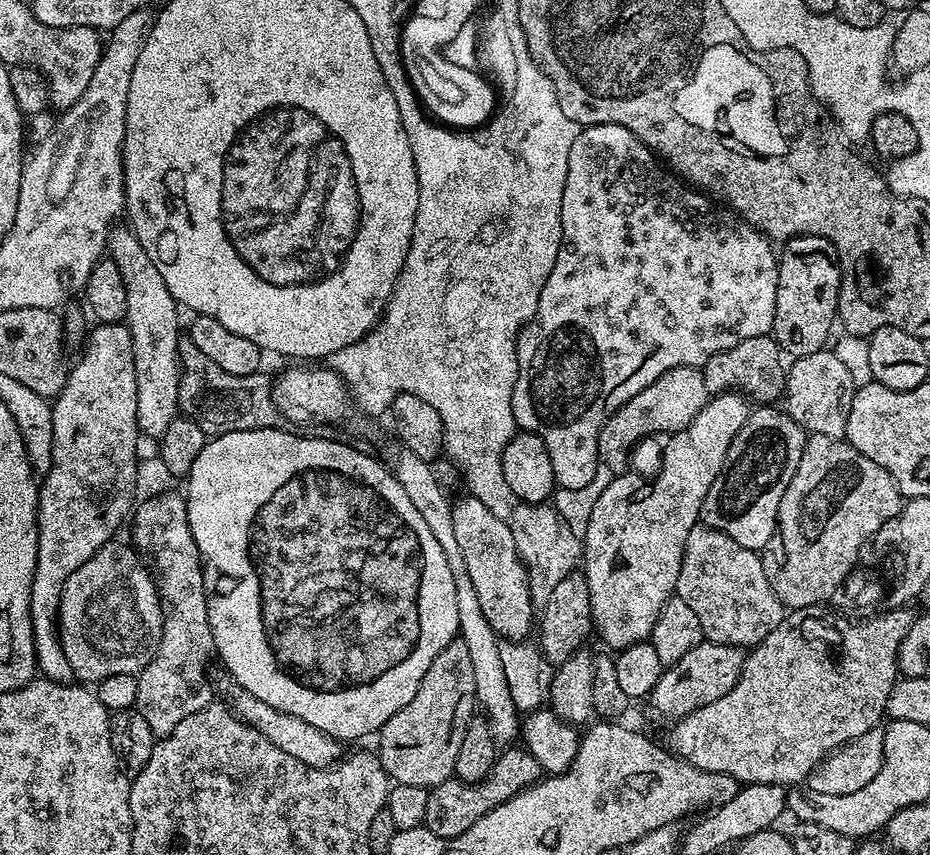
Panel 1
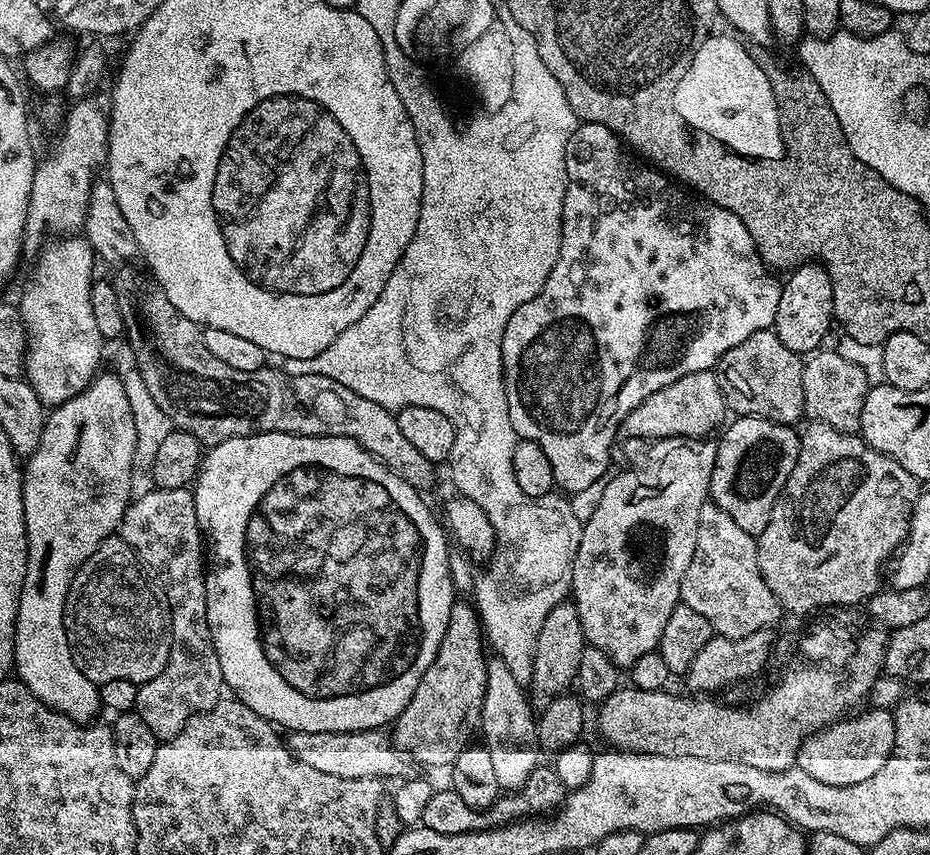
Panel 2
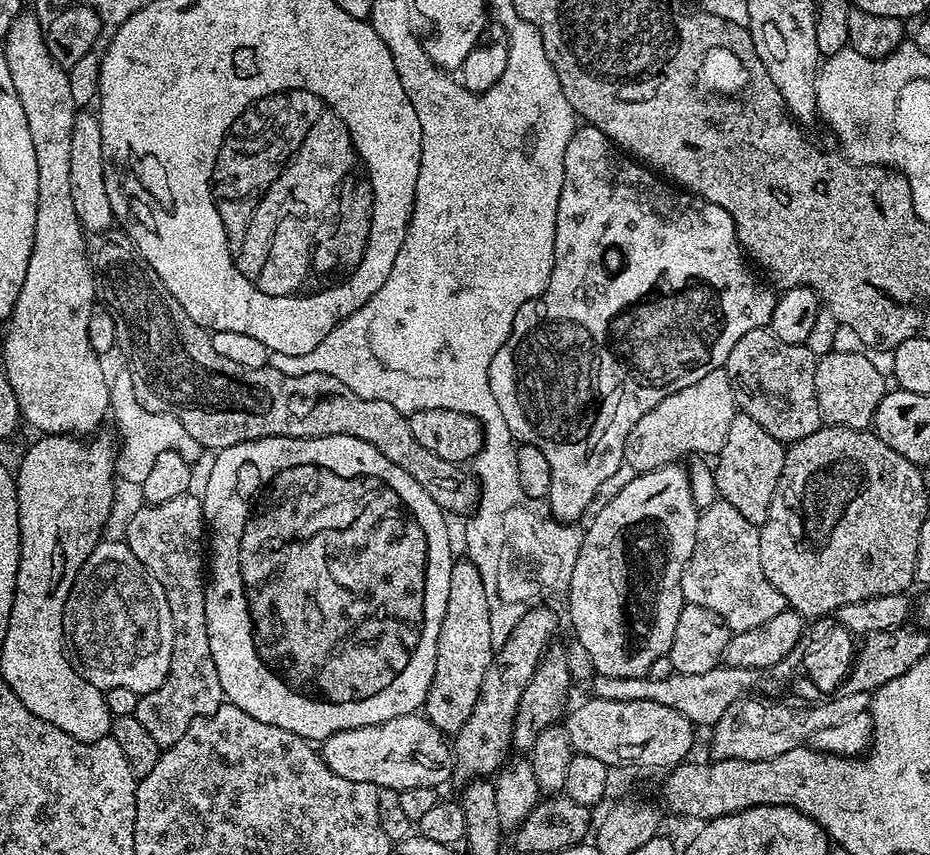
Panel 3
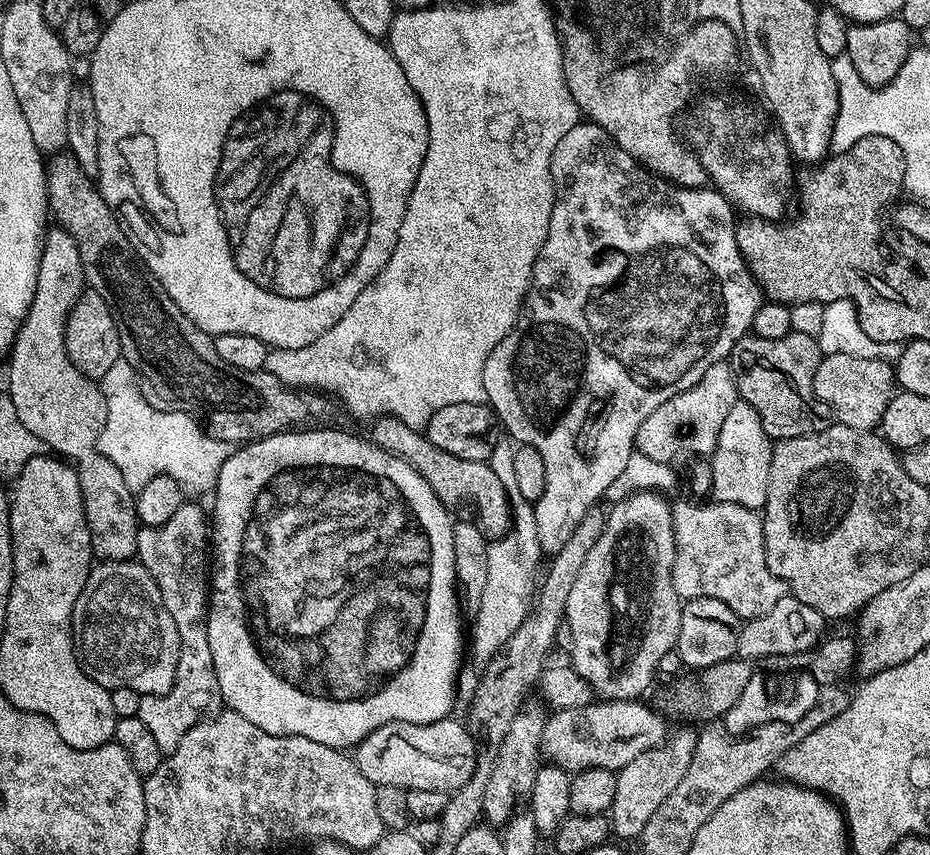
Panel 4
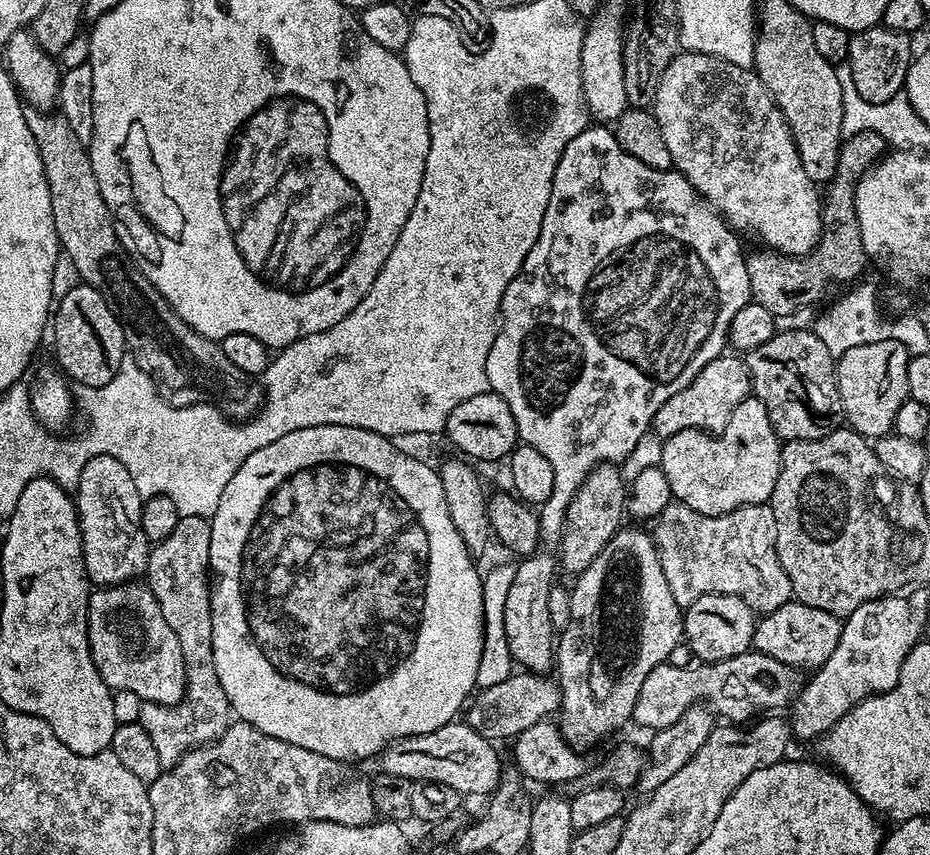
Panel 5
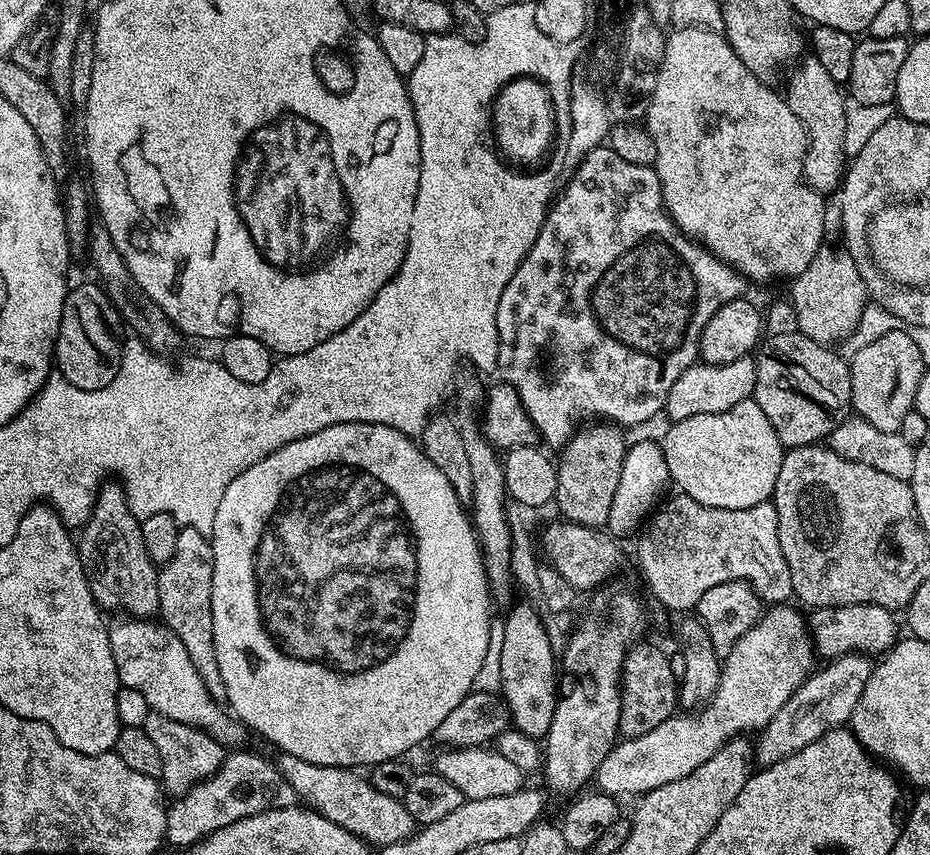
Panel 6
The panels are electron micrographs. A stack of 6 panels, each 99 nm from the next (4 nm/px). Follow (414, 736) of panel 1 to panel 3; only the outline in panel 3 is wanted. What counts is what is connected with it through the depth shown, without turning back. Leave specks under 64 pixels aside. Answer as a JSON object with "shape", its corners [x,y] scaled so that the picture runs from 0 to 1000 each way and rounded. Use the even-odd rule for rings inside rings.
{"shape":[[[490,653],[484,667],[484,699],[480,699],[480,718],[475,723],[475,732],[471,737],[471,756],[469,757],[469,782],[460,814],[456,818],[455,836],[460,843],[478,858],[490,858],[497,854],[498,847],[505,840],[514,809],[518,806],[518,793],[529,774],[531,754],[527,746],[527,711],[523,704],[523,685],[518,685],[518,671],[514,671],[514,662],[502,653]]]}

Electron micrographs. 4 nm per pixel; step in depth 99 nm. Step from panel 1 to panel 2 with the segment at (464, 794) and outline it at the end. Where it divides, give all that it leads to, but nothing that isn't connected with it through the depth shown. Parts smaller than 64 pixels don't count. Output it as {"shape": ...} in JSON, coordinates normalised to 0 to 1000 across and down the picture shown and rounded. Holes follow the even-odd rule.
{"shape":[[[580,896],[560,922],[543,925],[526,945],[506,945],[492,933],[492,929],[485,920],[466,925],[462,939],[458,943],[455,967],[471,971],[471,975],[501,975],[502,973],[522,973],[528,968],[537,968],[556,957],[581,957],[592,952],[606,939],[609,923],[600,911],[597,897]]]}

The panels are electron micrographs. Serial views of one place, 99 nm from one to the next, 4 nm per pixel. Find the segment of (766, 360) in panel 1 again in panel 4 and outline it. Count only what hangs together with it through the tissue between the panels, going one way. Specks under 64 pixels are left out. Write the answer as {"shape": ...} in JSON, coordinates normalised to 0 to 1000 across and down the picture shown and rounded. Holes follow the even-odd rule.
{"shape":[[[855,387],[851,393],[831,398],[805,391],[787,406],[785,425],[795,467],[811,475],[824,508],[831,516],[875,508],[896,495],[895,483],[875,461],[875,437],[883,415],[878,394]]]}

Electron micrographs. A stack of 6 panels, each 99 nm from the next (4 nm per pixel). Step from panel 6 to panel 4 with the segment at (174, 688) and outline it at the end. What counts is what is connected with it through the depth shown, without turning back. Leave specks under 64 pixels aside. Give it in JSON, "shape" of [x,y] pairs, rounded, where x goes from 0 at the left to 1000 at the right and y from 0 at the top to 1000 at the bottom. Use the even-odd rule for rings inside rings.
{"shape":[[[145,654],[140,655],[108,655],[100,658],[99,665],[95,668],[92,685],[88,685],[88,695],[80,704],[77,715],[77,751],[82,760],[82,771],[90,787],[101,798],[105,798],[117,807],[123,805],[139,805],[157,814],[176,814],[187,802],[187,788],[191,779],[191,737],[187,737],[187,723],[183,723],[183,713],[174,704],[174,695],[168,684],[168,677]]]}

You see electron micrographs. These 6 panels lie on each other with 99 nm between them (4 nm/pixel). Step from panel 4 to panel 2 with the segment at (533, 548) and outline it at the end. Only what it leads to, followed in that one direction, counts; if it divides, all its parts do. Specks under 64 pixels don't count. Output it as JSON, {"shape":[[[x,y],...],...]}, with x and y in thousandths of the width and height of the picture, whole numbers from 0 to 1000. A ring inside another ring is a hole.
{"shape":[[[548,553],[538,571],[531,571],[529,594],[520,599],[533,621],[533,639],[520,674],[511,675],[510,710],[524,757],[542,772],[545,782],[562,802],[572,798],[574,756],[587,718],[596,709],[608,705],[615,691],[617,653],[622,648],[622,634],[626,634],[628,615],[620,609],[614,584],[594,584],[561,578],[561,568],[557,568],[553,554]]]}

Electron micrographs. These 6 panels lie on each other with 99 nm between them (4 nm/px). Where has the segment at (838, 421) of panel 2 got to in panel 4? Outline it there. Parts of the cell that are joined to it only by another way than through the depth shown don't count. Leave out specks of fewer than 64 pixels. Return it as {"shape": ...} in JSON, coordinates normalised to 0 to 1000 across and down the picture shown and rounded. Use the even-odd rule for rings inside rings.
{"shape":[[[918,414],[883,415],[882,427],[875,437],[875,461],[902,495],[928,505],[945,502],[953,475],[966,454],[960,427],[953,422]]]}

